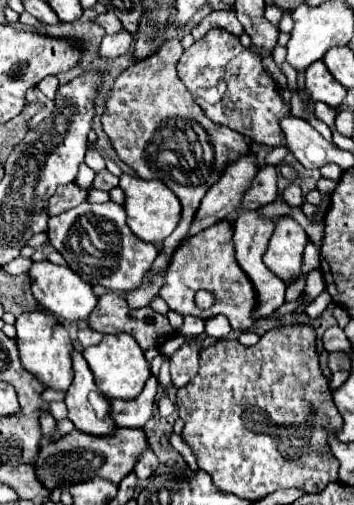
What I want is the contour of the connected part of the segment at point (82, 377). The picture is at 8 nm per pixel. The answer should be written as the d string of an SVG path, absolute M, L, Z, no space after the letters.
M73 352L73 370L75 370L75 380L69 386L67 398L65 398L65 404L69 410L69 420L75 424L75 428L79 432L85 432L91 436L111 436L117 430L115 422L111 418L99 420L87 400L89 392L97 390L97 388L95 388L93 374L81 352Z

